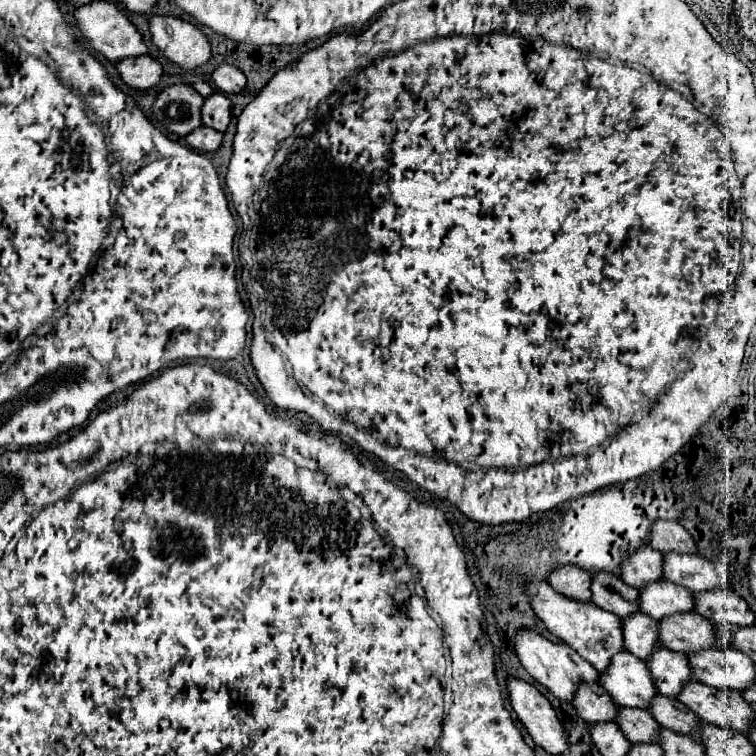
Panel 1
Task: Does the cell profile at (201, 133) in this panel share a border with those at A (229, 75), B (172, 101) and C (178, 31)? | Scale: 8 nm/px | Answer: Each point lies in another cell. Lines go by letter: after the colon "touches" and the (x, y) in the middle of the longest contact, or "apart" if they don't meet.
A: apart
B: touches (194, 130)
C: apart

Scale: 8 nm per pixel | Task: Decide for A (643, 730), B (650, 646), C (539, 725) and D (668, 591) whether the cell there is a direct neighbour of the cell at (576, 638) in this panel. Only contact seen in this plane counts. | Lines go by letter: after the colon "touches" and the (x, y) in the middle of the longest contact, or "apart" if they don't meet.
A: apart
B: touches (623, 636)
C: apart
D: apart

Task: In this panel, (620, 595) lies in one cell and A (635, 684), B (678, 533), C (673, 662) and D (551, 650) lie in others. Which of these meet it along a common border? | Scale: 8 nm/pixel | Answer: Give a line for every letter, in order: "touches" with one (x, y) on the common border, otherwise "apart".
A: apart
B: apart
C: apart
D: apart

